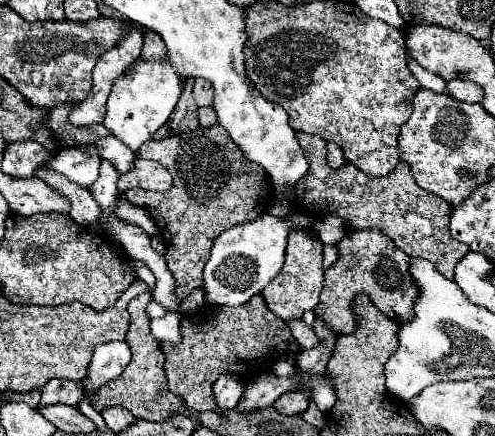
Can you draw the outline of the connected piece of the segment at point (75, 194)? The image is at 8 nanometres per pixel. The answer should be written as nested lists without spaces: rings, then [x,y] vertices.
[[[47,168],[37,170],[35,176],[41,178],[51,190],[65,196],[71,202],[71,218],[75,222],[93,224],[99,220],[99,206],[95,206],[95,200],[83,186],[77,186],[75,182],[67,180],[63,174],[55,170],[47,170]]]

